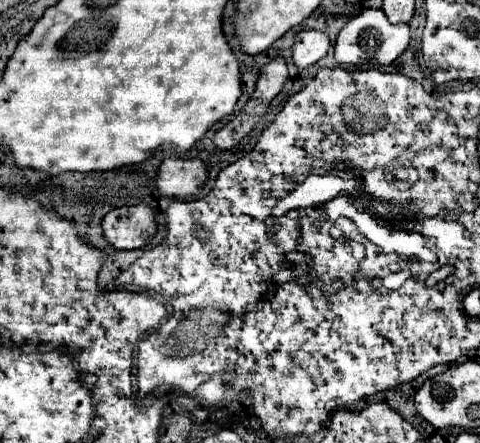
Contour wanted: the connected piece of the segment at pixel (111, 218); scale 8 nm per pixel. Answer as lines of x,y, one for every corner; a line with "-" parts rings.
144,203
112,209
102,219
102,235
114,249
128,251
146,247
148,239
154,233
156,233
154,211

